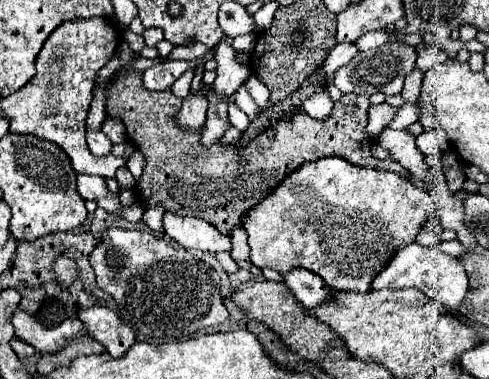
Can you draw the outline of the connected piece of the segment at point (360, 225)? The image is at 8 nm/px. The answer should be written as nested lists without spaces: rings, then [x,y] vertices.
[[[330,156],[316,162],[306,162],[290,172],[262,202],[254,204],[244,216],[240,216],[242,228],[248,232],[250,262],[258,268],[272,268],[288,272],[292,268],[306,268],[318,276],[332,290],[370,290],[372,278],[388,264],[392,252],[398,246],[412,244],[420,232],[426,216],[436,206],[428,192],[414,186],[406,178],[400,178],[388,170],[376,170],[350,164],[344,158]]]

